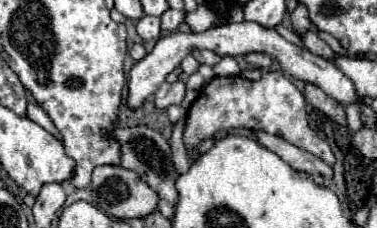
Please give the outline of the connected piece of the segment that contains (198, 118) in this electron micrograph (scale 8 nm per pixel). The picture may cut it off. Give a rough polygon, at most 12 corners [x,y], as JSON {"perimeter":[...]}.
{"perimeter":[[282,74],[212,78],[186,116],[196,146],[230,128],[262,130],[336,158]]}

